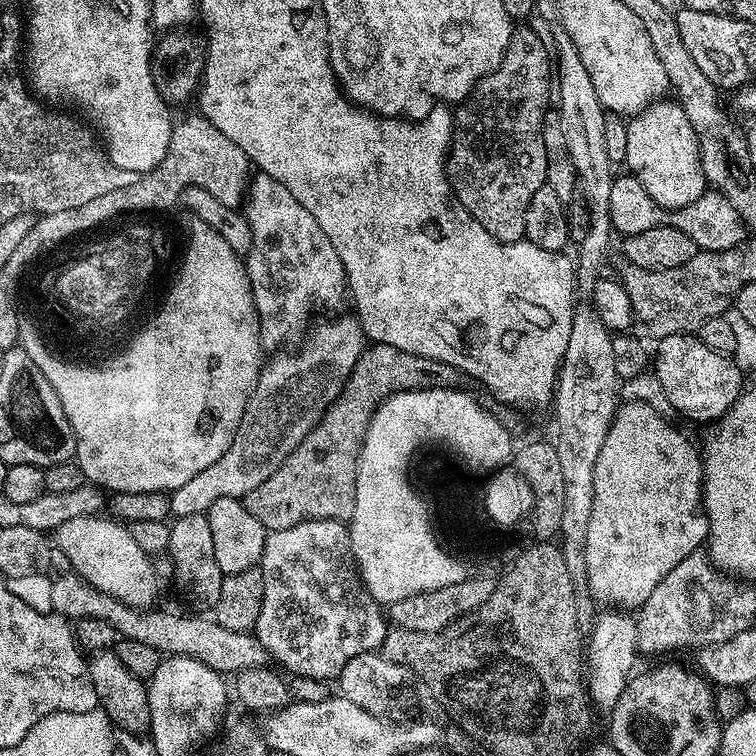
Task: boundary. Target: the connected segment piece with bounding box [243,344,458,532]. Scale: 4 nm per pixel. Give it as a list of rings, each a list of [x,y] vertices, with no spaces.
[[[372,344],[365,347],[364,353],[358,358],[346,386],[340,392],[340,397],[332,403],[323,419],[304,440],[304,447],[296,448],[295,456],[288,456],[290,462],[284,462],[260,486],[255,486],[243,496],[246,510],[262,522],[268,532],[286,530],[306,520],[342,520],[351,521],[354,512],[353,476],[358,472],[355,465],[356,454],[364,444],[368,433],[368,423],[384,401],[395,392],[412,392],[415,388],[451,388],[457,383],[458,373],[454,366],[441,360],[422,358],[414,354],[406,354],[406,350],[398,350],[389,344]]]

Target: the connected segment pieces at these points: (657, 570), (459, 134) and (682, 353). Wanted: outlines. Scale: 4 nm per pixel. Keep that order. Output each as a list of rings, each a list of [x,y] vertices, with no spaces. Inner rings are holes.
[[[638,401],[621,403],[616,409],[609,433],[602,445],[602,450],[598,453],[598,460],[594,464],[593,509],[590,513],[589,529],[586,532],[584,546],[585,564],[588,571],[586,588],[592,591],[588,592],[593,601],[601,600],[602,603],[608,604],[604,606],[612,610],[639,609],[640,605],[646,602],[646,598],[650,598],[650,594],[654,594],[654,586],[658,586],[658,582],[662,582],[662,578],[666,578],[666,574],[670,574],[670,570],[674,570],[674,566],[678,566],[678,562],[682,562],[682,558],[690,558],[690,554],[701,551],[702,545],[708,538],[708,519],[701,511],[704,491],[704,461],[701,449],[697,445],[695,448],[688,441],[687,434],[679,432],[668,419],[669,417],[665,413],[654,410],[646,403]]]
[[[520,26],[513,31],[506,54],[502,58],[500,65],[496,67],[496,70],[489,74],[489,76],[483,76],[483,78],[477,82],[475,88],[473,88],[472,93],[455,109],[454,119],[452,121],[452,143],[446,157],[446,171],[448,180],[452,184],[453,196],[455,196],[457,202],[459,202],[492,237],[502,241],[503,244],[509,244],[515,240],[524,239],[526,206],[530,206],[530,198],[534,198],[536,191],[541,188],[548,179],[548,175],[546,174],[546,166],[548,165],[546,162],[546,146],[542,142],[542,134],[540,131],[544,128],[544,113],[549,111],[550,108],[548,96],[550,100],[554,92],[554,60],[550,55],[550,48],[546,40],[546,45],[544,45],[543,38],[540,37],[534,29],[524,27],[528,26]]]
[[[683,332],[673,336],[659,337],[656,350],[654,348],[654,371],[658,382],[662,382],[662,390],[666,390],[666,398],[670,402],[672,412],[681,412],[688,420],[708,420],[715,422],[734,406],[734,402],[745,391],[745,373],[731,356],[718,354],[718,350],[710,350],[699,335]]]

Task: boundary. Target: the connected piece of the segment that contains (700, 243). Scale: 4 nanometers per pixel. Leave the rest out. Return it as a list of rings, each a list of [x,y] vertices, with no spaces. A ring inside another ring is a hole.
[[[617,175],[610,186],[610,218],[612,227],[617,233],[633,236],[640,234],[642,230],[669,224],[682,230],[682,234],[690,234],[690,238],[694,238],[697,249],[702,252],[730,250],[745,243],[744,222],[738,214],[738,210],[730,204],[723,193],[706,190],[694,202],[690,202],[690,206],[663,208],[658,206],[658,202],[654,202],[654,198],[650,198],[650,194],[646,194],[642,182],[638,182],[636,175],[627,175]]]

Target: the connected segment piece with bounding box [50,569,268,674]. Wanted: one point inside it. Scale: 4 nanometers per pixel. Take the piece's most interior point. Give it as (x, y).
(204, 639)

